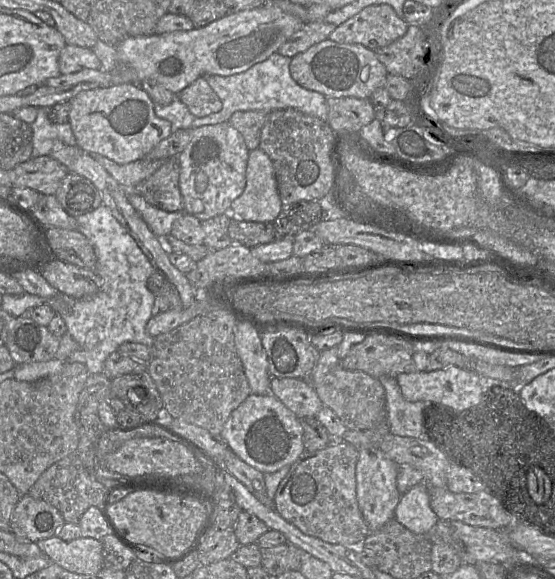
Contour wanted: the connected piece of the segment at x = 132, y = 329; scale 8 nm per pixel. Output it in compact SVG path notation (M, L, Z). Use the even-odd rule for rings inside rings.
M104 204L75 218L77 222L76 230L81 232L94 248L97 259L94 272L101 278L102 286L95 295L76 300L70 311L61 315L65 321L67 333L80 345L80 349L73 352L67 362L83 363L86 365L89 374L98 374L103 373L107 357L117 351L123 343L135 342L152 348L155 338L147 333L146 325L152 317L151 311L156 296L148 289L147 281L155 268L139 248L134 238Z

